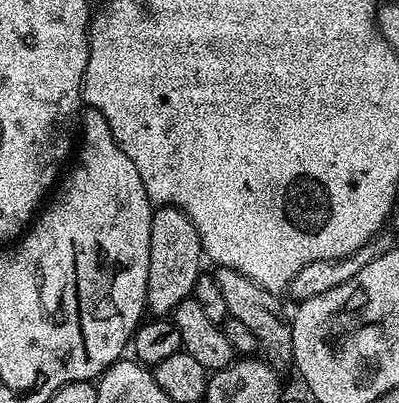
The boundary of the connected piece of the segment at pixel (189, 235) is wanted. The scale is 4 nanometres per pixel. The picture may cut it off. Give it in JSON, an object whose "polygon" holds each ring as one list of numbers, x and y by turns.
{"polygon":[[163,206,154,209,153,219,151,220,151,241,148,249,147,296,145,297,146,309,150,315,157,318,166,317,183,300,192,297,198,276,203,270,201,262,203,263,204,258,199,232,192,220,180,208,177,206]]}

